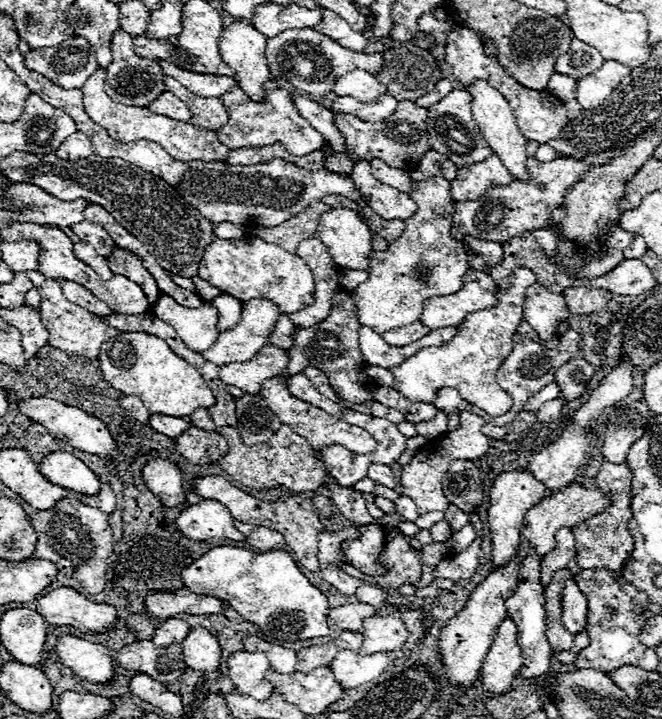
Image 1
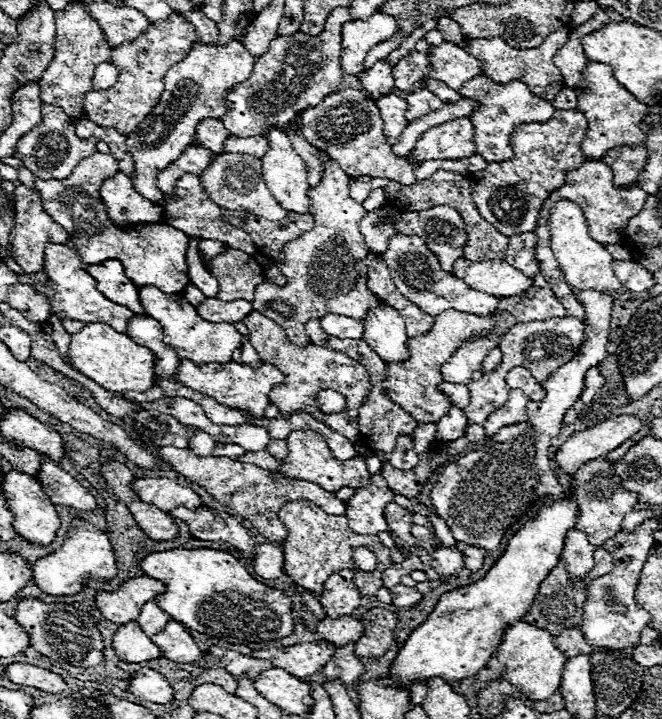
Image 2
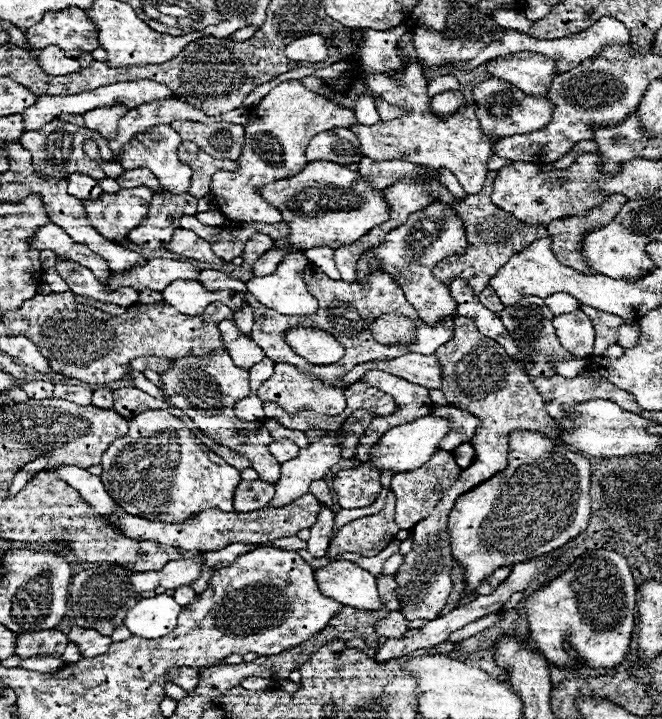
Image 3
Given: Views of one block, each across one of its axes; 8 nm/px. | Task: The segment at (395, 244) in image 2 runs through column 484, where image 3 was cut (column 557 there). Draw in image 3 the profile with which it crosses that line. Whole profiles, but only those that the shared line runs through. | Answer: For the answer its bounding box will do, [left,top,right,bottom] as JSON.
[544,292,580,314]

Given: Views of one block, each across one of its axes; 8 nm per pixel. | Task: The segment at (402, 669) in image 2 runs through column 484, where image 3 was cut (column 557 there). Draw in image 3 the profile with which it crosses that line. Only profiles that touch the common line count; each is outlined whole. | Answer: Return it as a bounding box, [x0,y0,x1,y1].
[526,550,636,668]

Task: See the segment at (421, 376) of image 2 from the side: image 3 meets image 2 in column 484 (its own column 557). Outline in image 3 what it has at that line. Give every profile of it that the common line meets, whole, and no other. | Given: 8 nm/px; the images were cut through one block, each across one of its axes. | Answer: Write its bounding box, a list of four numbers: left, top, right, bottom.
[554,310,594,358]

